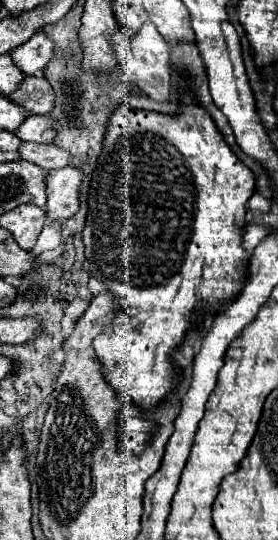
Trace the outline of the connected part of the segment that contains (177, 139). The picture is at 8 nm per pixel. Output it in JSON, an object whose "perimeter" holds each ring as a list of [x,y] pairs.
{"perimeter":[[[181,84],[181,102],[183,108],[179,110],[177,116],[169,114],[159,114],[159,112],[145,112],[145,110],[133,110],[127,103],[123,104],[119,110],[109,120],[107,126],[107,136],[103,140],[103,152],[99,156],[97,168],[93,170],[91,176],[91,190],[89,190],[89,214],[87,214],[87,224],[83,228],[83,242],[85,242],[85,258],[91,276],[97,280],[103,280],[105,286],[117,296],[117,302],[121,304],[121,314],[115,318],[113,326],[109,326],[99,338],[95,338],[93,346],[99,356],[99,362],[103,366],[107,382],[117,390],[119,398],[139,410],[153,410],[173,388],[175,388],[175,370],[171,368],[171,352],[183,342],[183,336],[187,330],[193,326],[193,314],[215,314],[223,304],[233,300],[245,282],[245,252],[241,248],[241,226],[245,222],[245,202],[255,190],[255,176],[253,172],[239,162],[239,158],[229,150],[225,144],[223,136],[217,132],[211,116],[199,108],[193,106],[193,94],[185,90]]]}

